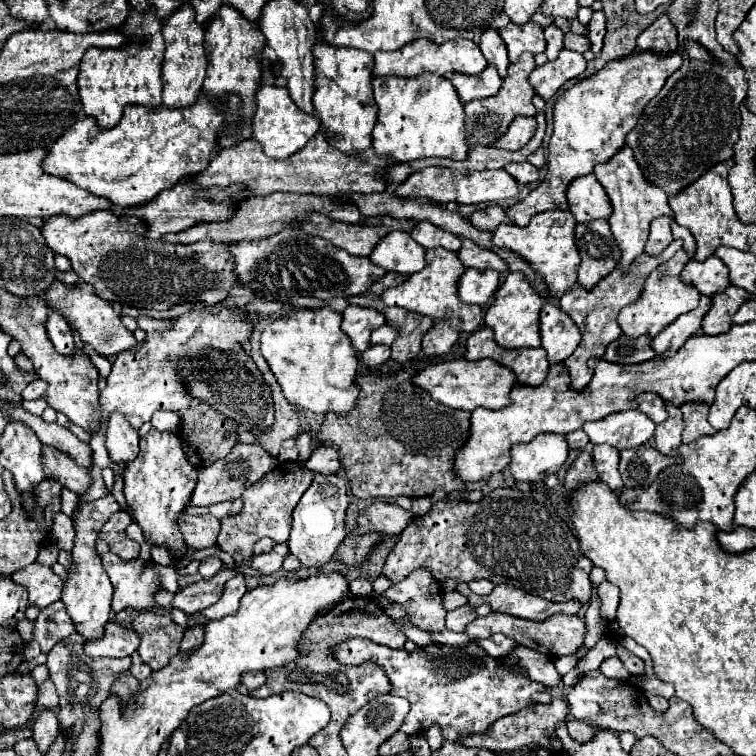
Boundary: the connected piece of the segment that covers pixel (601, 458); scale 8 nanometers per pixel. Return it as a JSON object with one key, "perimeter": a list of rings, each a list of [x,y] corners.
{"perimeter":[[[596,445],[592,449],[592,459],[594,459],[594,469],[600,475],[600,481],[604,481],[614,491],[622,489],[622,479],[618,473],[618,459],[620,459],[618,449],[608,445]]]}

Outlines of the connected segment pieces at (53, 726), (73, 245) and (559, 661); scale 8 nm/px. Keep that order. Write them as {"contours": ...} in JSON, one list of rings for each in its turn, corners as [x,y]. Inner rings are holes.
{"contours":[[[[52,709],[40,711],[38,717],[32,721],[32,739],[36,741],[36,745],[42,753],[48,751],[48,747],[52,745],[52,741],[58,735],[58,731],[60,731],[60,723]]],[[[94,211],[80,219],[66,215],[48,217],[42,235],[56,255],[70,259],[72,269],[96,287],[104,301],[118,301],[138,309],[168,309],[182,301],[220,303],[228,289],[240,285],[232,271],[232,259],[224,243],[198,241],[194,245],[172,245],[144,237],[146,225],[134,217],[120,219],[110,211]]],[[[559,656],[554,660],[554,665],[561,676],[564,676],[569,671],[571,671],[577,663],[577,656]]]]}

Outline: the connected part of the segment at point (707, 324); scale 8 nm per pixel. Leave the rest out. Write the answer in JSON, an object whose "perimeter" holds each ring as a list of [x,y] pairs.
{"perimeter":[[[730,285],[726,291],[710,297],[712,307],[702,319],[702,331],[706,335],[720,335],[724,331],[730,331],[732,327],[732,315],[740,309],[740,305],[750,297],[742,287]]]}

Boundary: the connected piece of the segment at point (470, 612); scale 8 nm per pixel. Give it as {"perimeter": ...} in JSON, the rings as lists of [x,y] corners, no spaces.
{"perimeter":[[[464,605],[464,607],[458,607],[454,611],[448,611],[446,615],[446,629],[448,631],[464,631],[468,623],[472,623],[476,619],[476,611],[472,605]]]}

